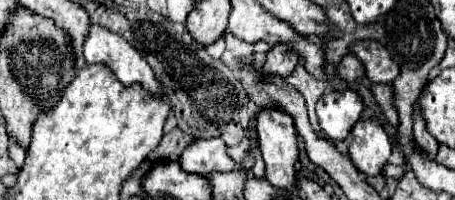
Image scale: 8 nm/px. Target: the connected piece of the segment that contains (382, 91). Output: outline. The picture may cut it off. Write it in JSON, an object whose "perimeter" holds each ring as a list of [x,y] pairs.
{"perimeter":[[[372,84],[370,92],[374,94],[374,100],[378,106],[382,106],[382,114],[386,114],[386,122],[390,122],[390,128],[398,126],[398,114],[392,106],[392,88],[388,84]]]}

